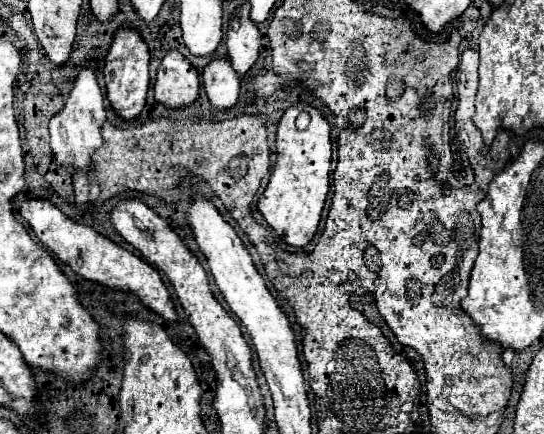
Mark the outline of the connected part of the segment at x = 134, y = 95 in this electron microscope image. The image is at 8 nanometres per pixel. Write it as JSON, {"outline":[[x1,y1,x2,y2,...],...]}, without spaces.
{"outline":[[120,27,112,39,112,45,106,53,106,65,104,65,104,77,106,77,106,91,108,91,108,101,112,109,122,117,122,119,134,119,140,115,144,103,146,103,146,91,148,91,148,45,142,39,138,29,132,27]]}

